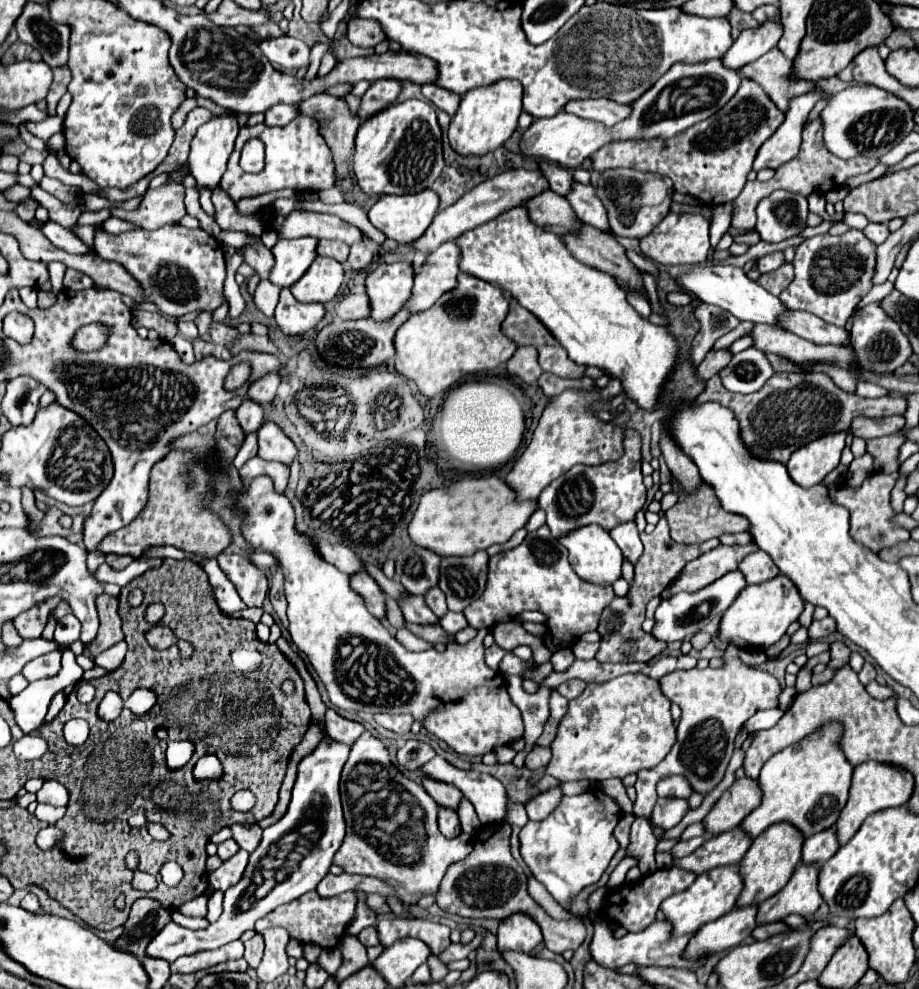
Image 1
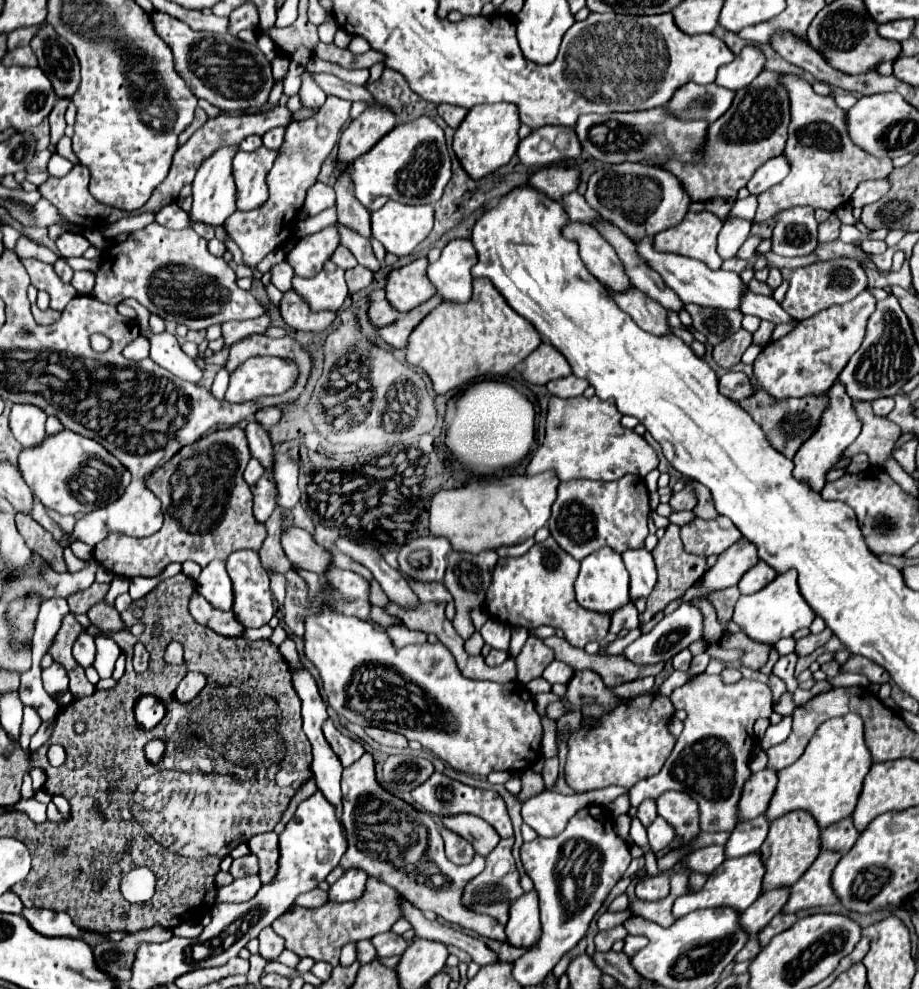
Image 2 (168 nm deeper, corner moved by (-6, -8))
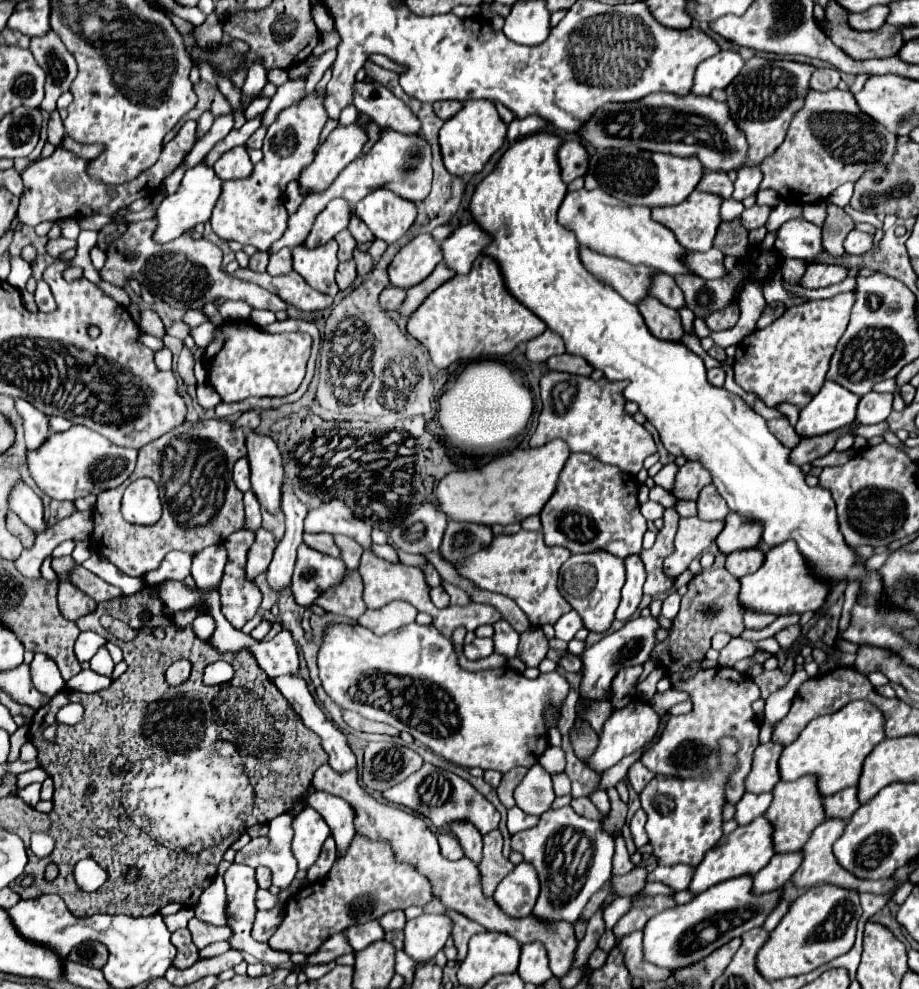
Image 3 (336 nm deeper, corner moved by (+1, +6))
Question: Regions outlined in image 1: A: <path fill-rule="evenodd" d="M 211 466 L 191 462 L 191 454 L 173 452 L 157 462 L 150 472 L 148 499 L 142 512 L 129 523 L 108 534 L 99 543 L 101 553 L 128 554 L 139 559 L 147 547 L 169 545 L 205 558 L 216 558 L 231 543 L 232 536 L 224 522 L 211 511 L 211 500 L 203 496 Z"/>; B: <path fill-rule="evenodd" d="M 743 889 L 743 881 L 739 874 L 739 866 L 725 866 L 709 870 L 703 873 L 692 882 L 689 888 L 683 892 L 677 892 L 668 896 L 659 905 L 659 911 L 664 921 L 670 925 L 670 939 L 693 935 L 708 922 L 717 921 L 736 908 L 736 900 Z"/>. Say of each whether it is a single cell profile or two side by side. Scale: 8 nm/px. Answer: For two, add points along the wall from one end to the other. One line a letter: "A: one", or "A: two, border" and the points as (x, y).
A: one
B: one

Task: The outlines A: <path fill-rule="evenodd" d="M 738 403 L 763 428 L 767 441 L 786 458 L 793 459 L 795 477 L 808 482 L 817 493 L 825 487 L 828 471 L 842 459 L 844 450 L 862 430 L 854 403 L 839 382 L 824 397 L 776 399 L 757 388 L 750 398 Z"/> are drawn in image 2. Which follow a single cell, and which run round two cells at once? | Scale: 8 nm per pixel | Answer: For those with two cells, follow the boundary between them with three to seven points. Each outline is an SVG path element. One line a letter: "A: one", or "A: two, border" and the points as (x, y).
A: two, border (827, 395), (827, 403), (814, 430), (796, 450), (793, 458)

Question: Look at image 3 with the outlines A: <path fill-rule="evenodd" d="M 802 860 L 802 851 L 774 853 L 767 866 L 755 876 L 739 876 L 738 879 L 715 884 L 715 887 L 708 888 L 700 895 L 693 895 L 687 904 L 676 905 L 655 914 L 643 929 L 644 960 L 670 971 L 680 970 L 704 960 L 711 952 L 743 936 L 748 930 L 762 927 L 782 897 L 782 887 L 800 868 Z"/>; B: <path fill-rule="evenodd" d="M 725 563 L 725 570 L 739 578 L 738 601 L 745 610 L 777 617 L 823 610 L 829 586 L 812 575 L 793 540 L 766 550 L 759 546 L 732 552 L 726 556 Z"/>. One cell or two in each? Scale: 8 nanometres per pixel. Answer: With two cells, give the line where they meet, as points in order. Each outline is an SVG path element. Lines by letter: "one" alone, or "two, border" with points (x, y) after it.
A: two, border (753, 876), (750, 891), (754, 895), (774, 889), (781, 890)
B: two, border (765, 550), (763, 562), (759, 567), (739, 579)

